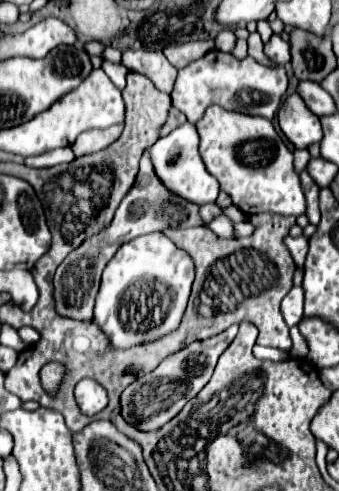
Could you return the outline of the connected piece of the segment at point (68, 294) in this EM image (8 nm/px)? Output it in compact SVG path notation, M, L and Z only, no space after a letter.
M144 153L142 161L140 161L140 173L136 177L136 183L130 189L130 193L122 199L120 207L116 209L116 215L112 219L110 227L106 227L98 235L88 237L56 269L56 283L54 283L56 311L68 319L92 321L92 309L94 309L94 299L96 299L98 287L100 287L102 269L108 265L108 261L114 257L114 253L122 247L122 243L128 243L146 233L164 231L166 227L196 227L196 225L202 225L202 221L198 217L198 205L170 193L156 177L152 163L148 159L148 153Z

